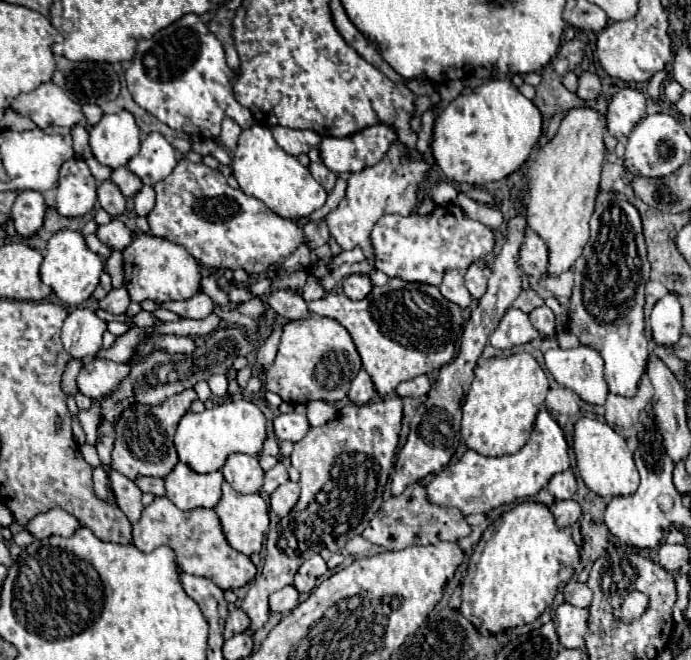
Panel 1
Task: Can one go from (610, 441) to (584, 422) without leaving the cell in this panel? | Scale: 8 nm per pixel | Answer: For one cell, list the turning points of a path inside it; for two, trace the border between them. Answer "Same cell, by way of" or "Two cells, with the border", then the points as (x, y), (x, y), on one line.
Same cell, by way of (608, 437)

